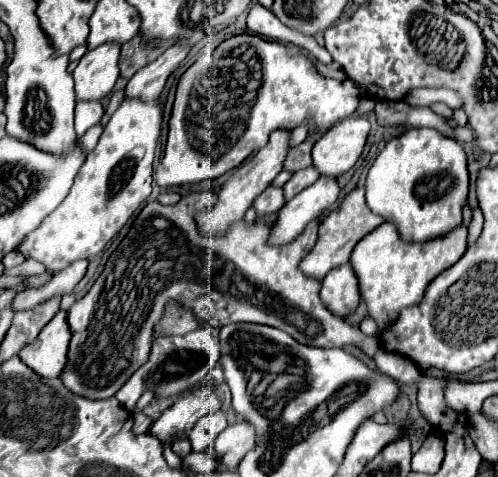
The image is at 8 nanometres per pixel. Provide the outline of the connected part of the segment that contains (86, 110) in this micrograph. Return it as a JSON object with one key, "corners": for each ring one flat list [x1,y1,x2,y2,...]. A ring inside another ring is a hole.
{"corners":[[78,102,76,104,76,134,82,136,88,128,96,126,104,114,100,102]]}

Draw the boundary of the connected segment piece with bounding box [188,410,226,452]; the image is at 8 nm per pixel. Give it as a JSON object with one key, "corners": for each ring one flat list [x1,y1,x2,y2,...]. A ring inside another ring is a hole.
{"corners":[[220,410,220,412,214,412,214,414,208,414,204,418,200,418,196,422,196,426,190,430,188,438,192,442,192,450,194,452,206,452,206,448,214,442,214,438,226,428,226,414]]}

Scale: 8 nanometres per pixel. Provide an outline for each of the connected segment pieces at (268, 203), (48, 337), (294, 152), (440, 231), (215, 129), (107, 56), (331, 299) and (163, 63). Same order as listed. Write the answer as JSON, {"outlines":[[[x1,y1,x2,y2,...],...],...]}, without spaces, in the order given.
{"outlines":[[[268,186,268,188,256,198,256,202,254,202,254,208,256,208,256,216,258,216,258,218,276,214,282,206,284,206,282,188,274,188,274,186]],[[58,312,38,334,38,338,20,350,20,358,36,374,44,378,58,378,64,364,70,342,70,330,66,312]],[[310,134,302,144,294,146,288,150,288,156,284,160,284,170,288,172,298,172,302,168,308,168,312,164,310,160,310,150,314,146,314,134]],[[414,128,392,138,376,156,366,176,366,204,372,212,394,224,404,242,426,242,450,234,462,224,462,210,468,204,468,156,464,146,434,128]],[[238,34,224,40,212,54,212,68,206,76,194,78,194,68,186,70,178,82,176,98,172,106,172,116,168,122,168,142,164,158,156,170,156,182,162,188,194,184,206,178,218,178,224,172,242,164,252,152,268,144,268,138,274,130,292,130,304,120,314,122,318,128,330,128,340,120,348,118,364,96,364,90,354,84,350,78,344,82,322,76,314,60,304,54,290,54,288,46,276,40,264,40,256,34]],[[102,44,86,52,74,70,76,100,102,100,118,80,118,44]],[[344,264,340,268,334,268,326,274,322,280,320,298,328,310,332,310,334,316,348,318,356,312,360,304,360,292,358,292,358,280,354,276,354,270]],[[172,46,162,56,158,56,154,62,150,62,142,70,138,70,130,78,130,82,128,82,126,90,124,90,126,98,128,100,132,100,132,98,156,100,160,96,168,76,184,60,186,52,188,52,188,46]]]}

